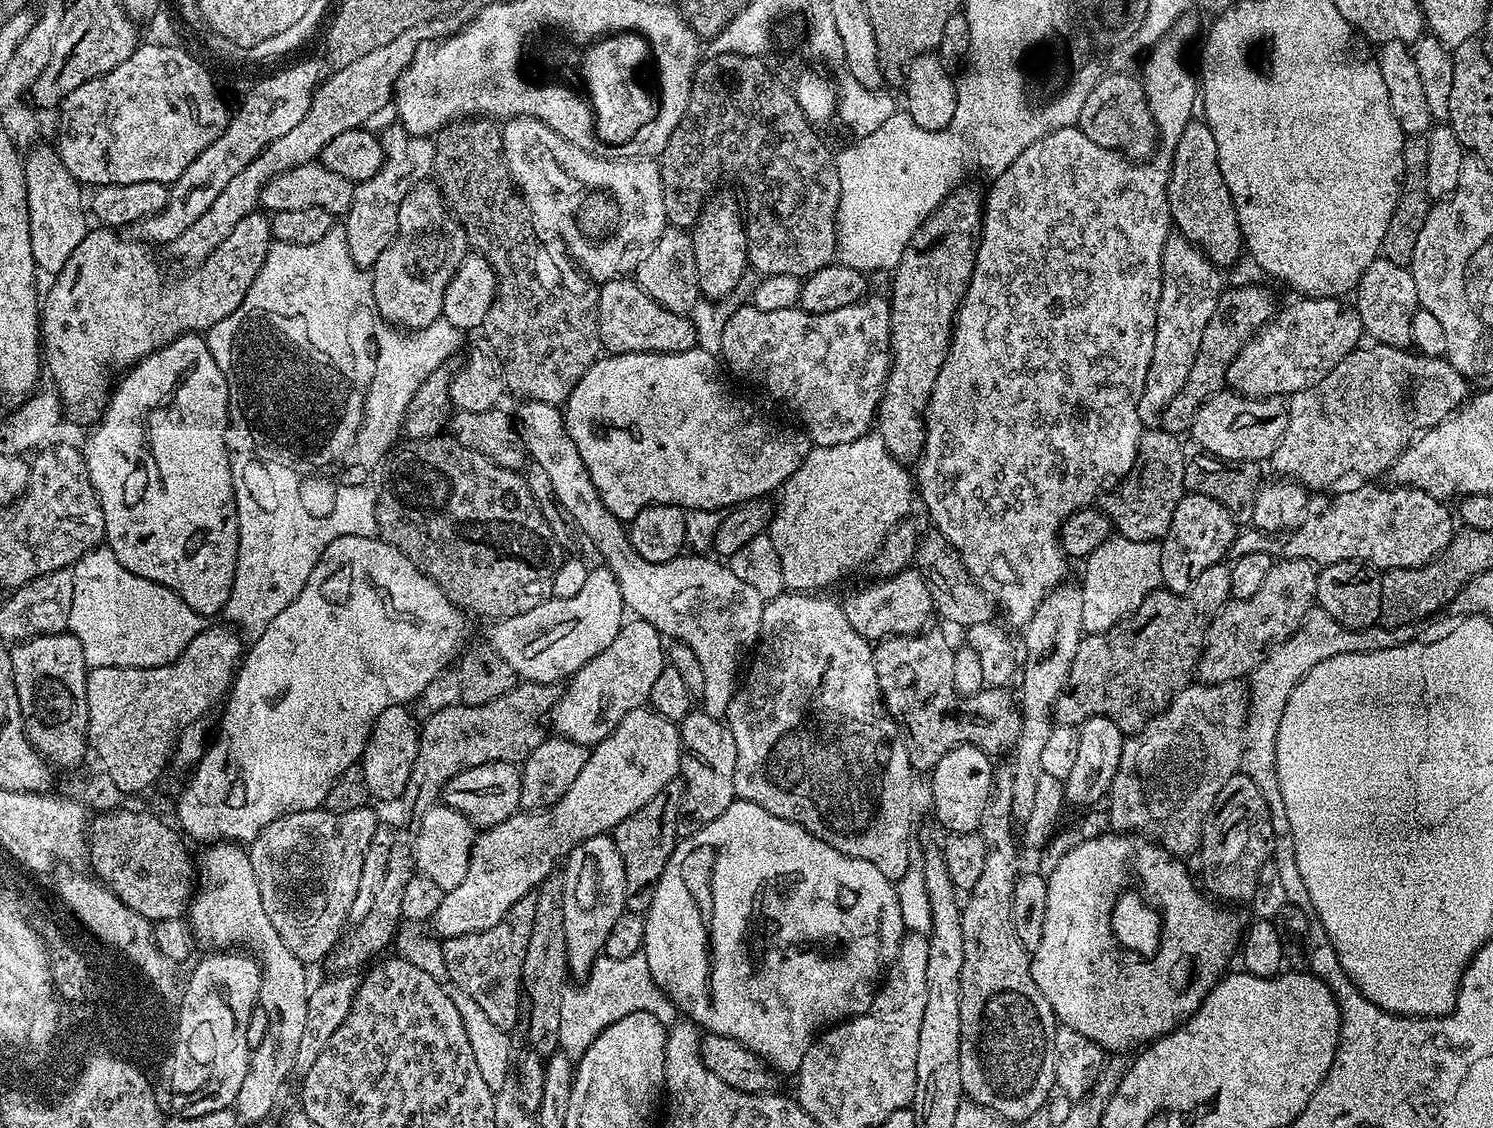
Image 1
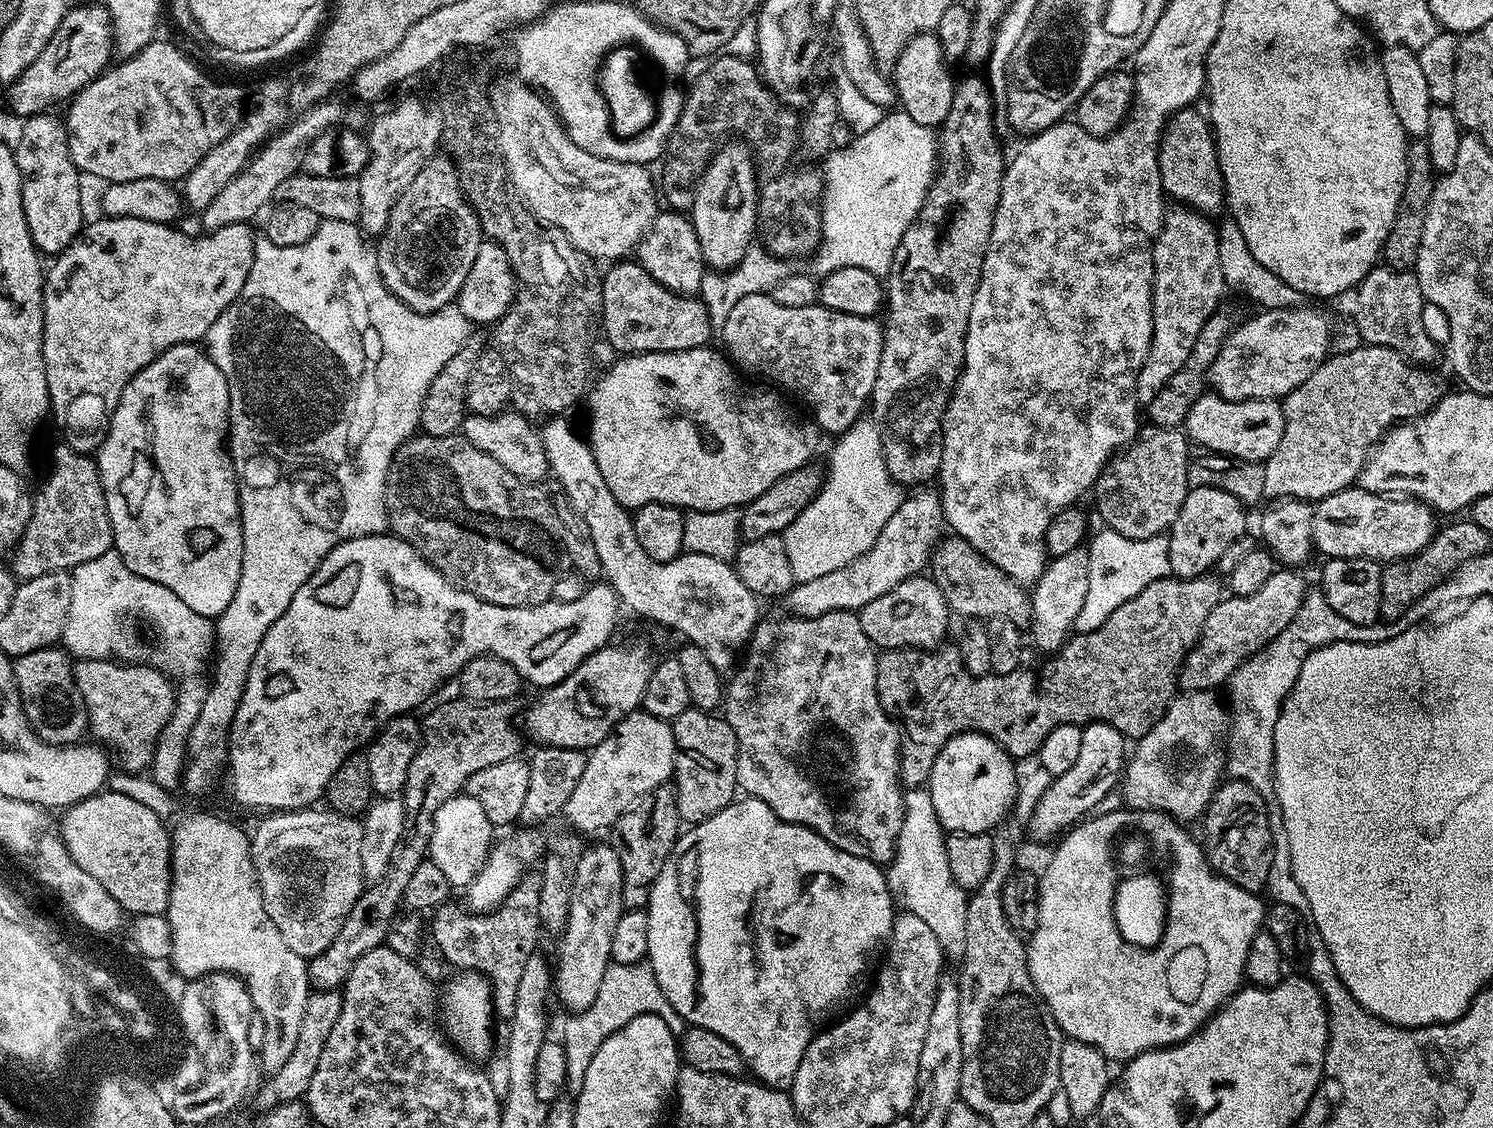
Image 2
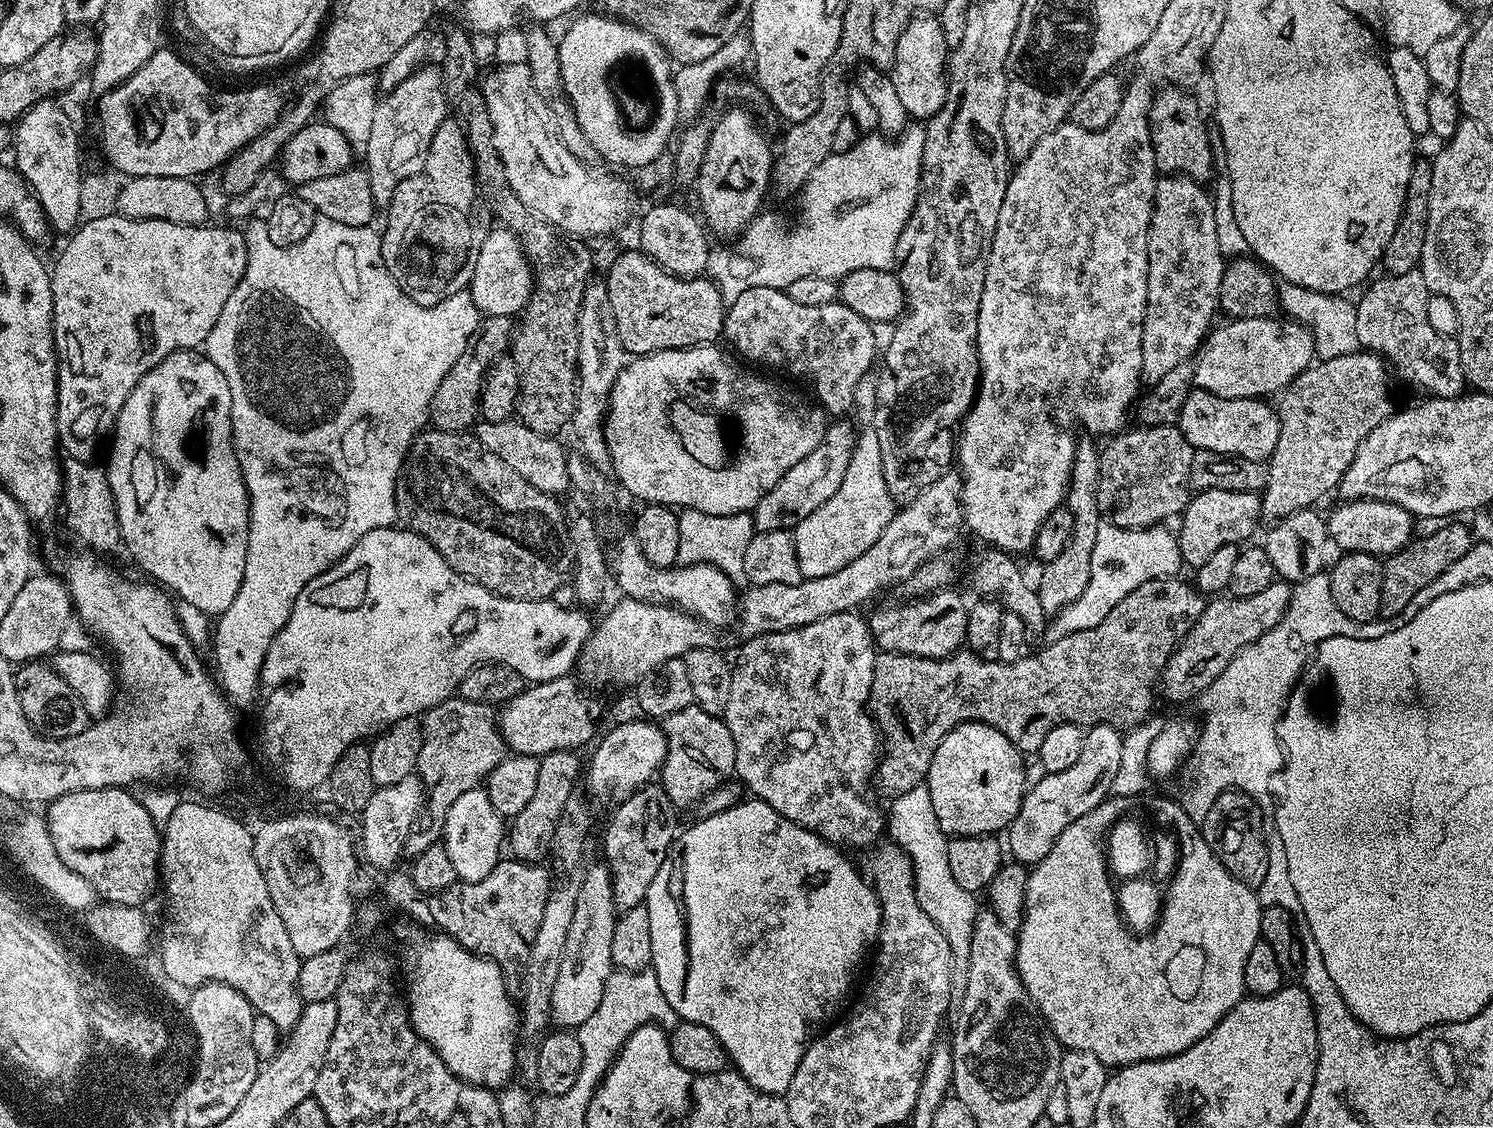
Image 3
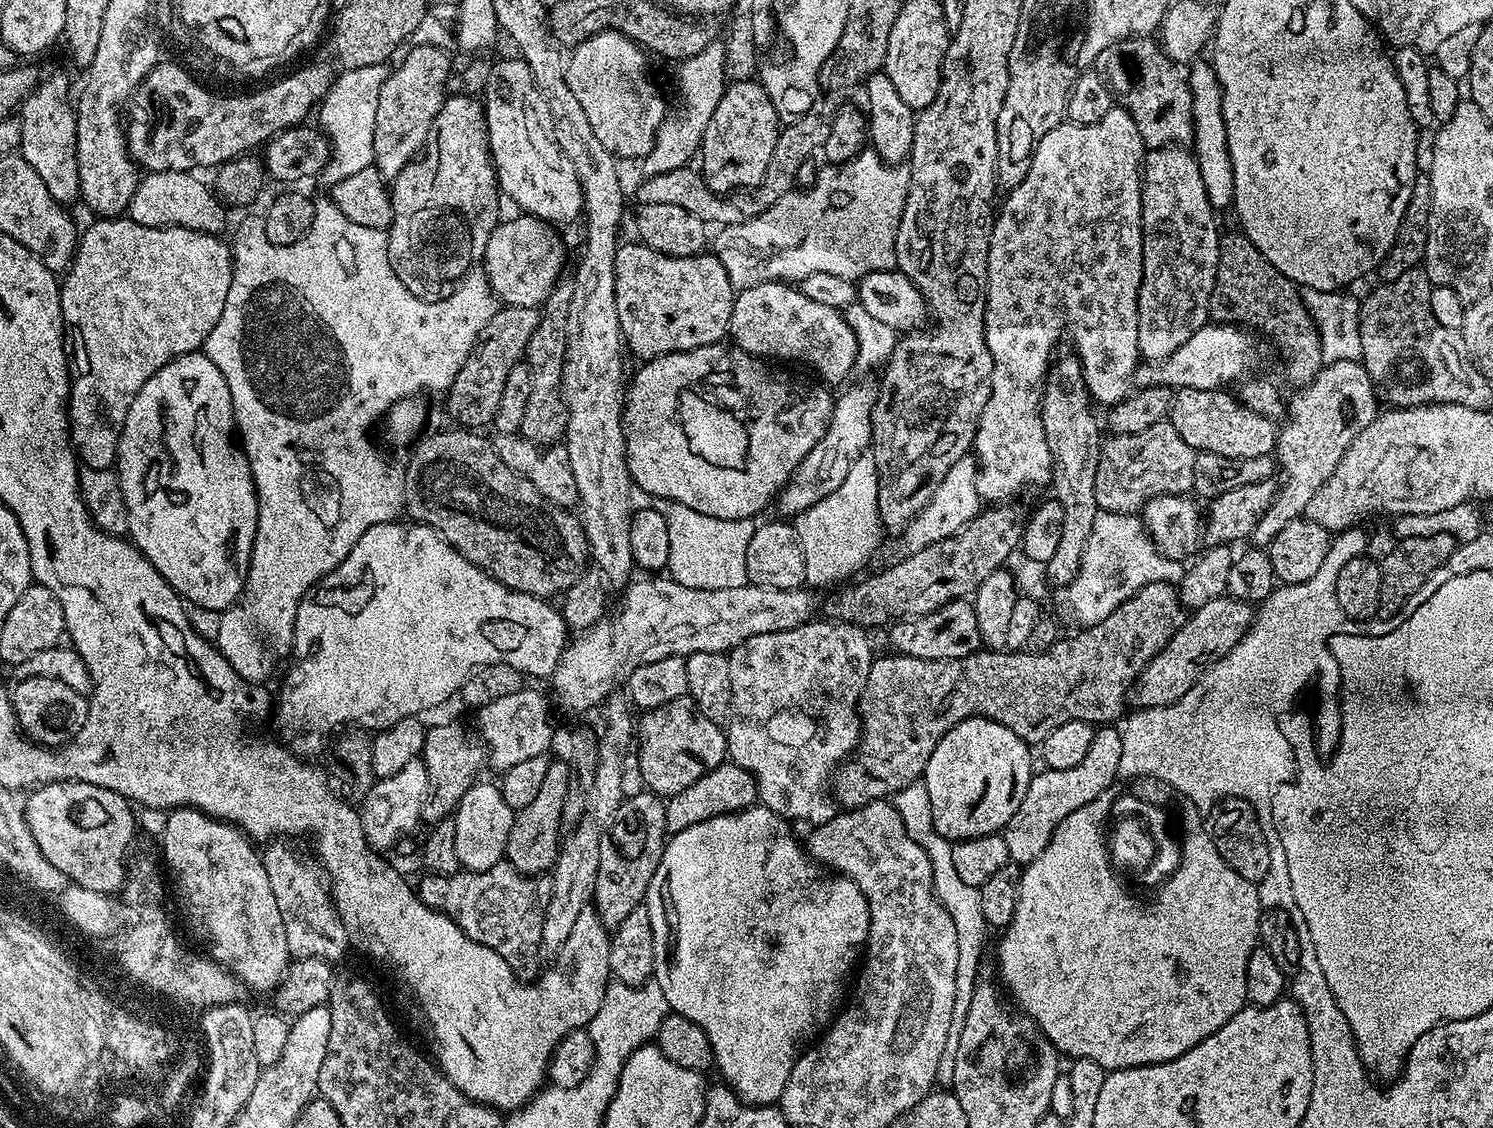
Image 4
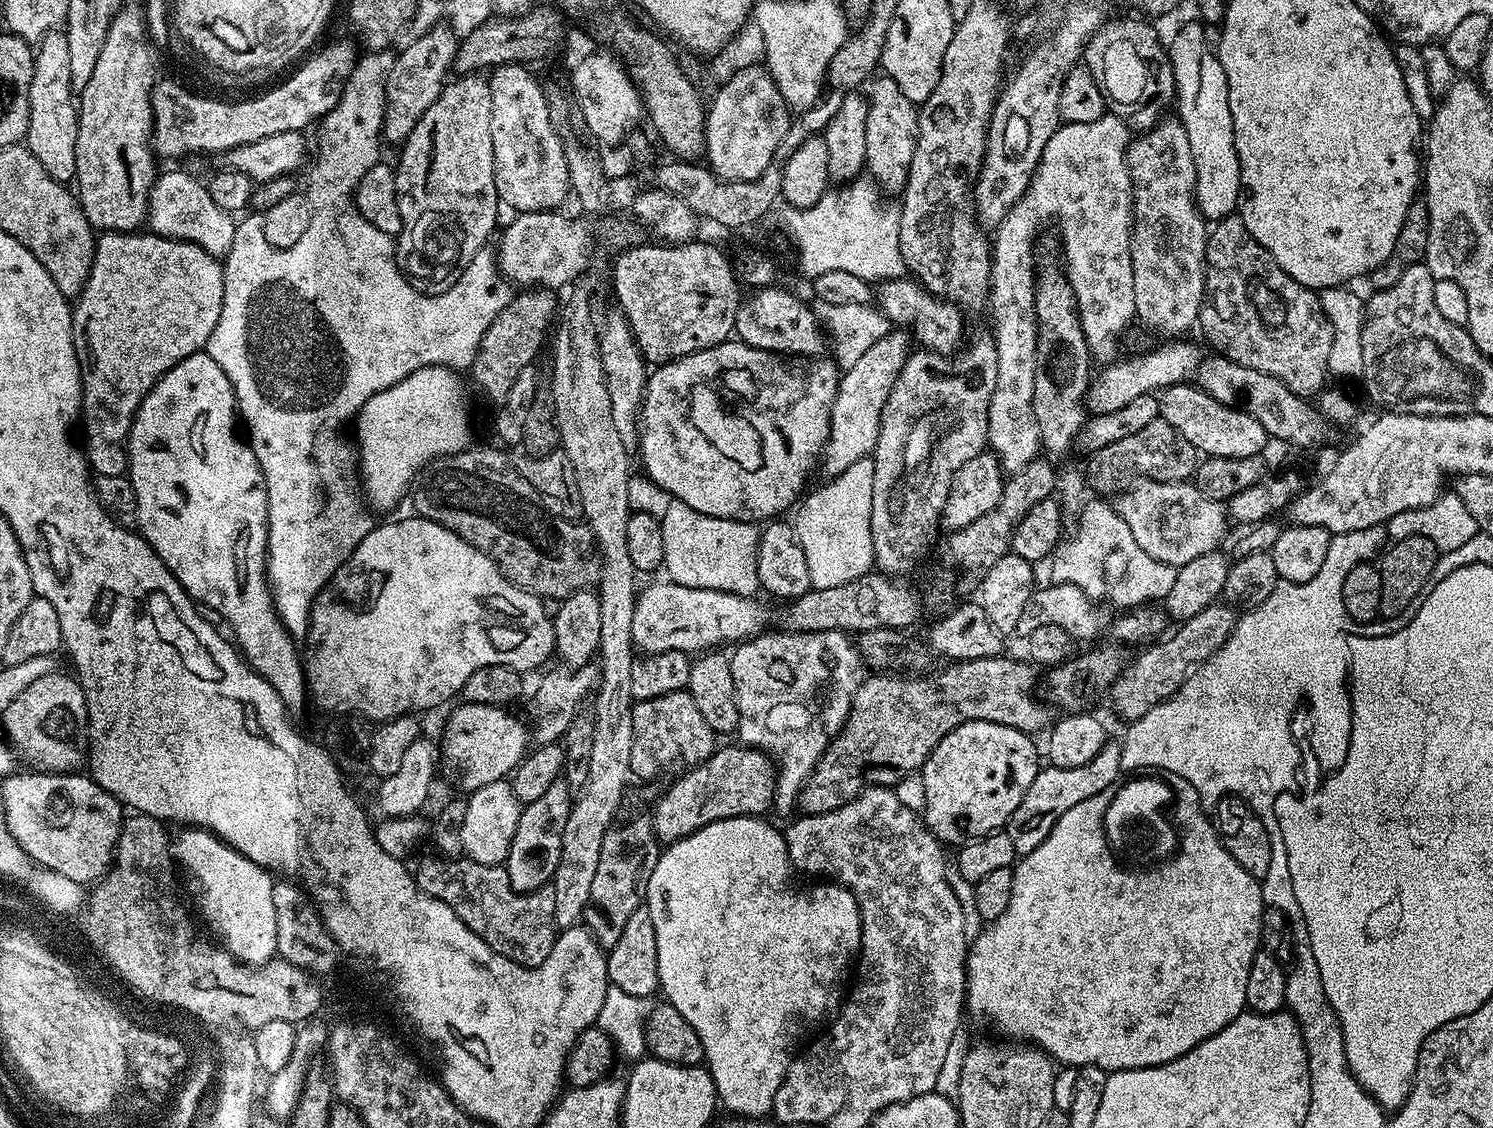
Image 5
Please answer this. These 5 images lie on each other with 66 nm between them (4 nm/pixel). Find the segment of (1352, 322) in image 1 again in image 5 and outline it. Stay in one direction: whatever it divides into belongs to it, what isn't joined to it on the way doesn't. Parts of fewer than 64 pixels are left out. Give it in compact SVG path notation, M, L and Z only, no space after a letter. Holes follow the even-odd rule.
M1183 340L1166 342L1168 344L1154 352L1134 356L1130 360L1120 358L1103 367L1088 385L1087 411L1093 416L1111 414L1113 410L1122 410L1122 406L1130 406L1131 400L1141 394L1156 394L1175 384L1191 381L1200 371L1202 355L1198 345L1186 344Z

